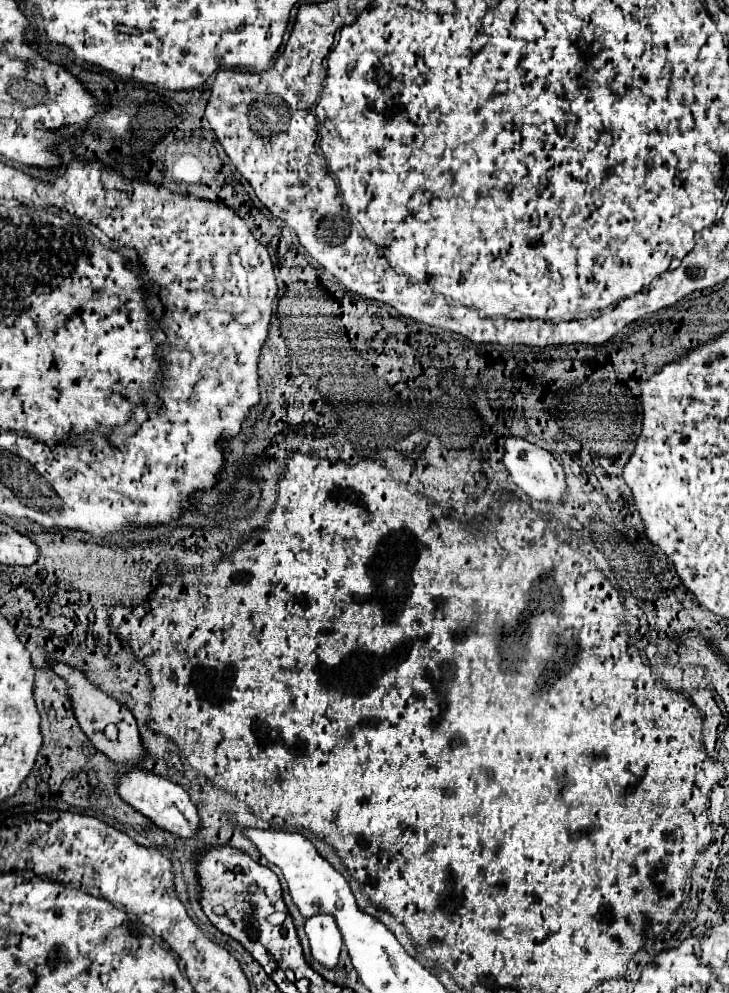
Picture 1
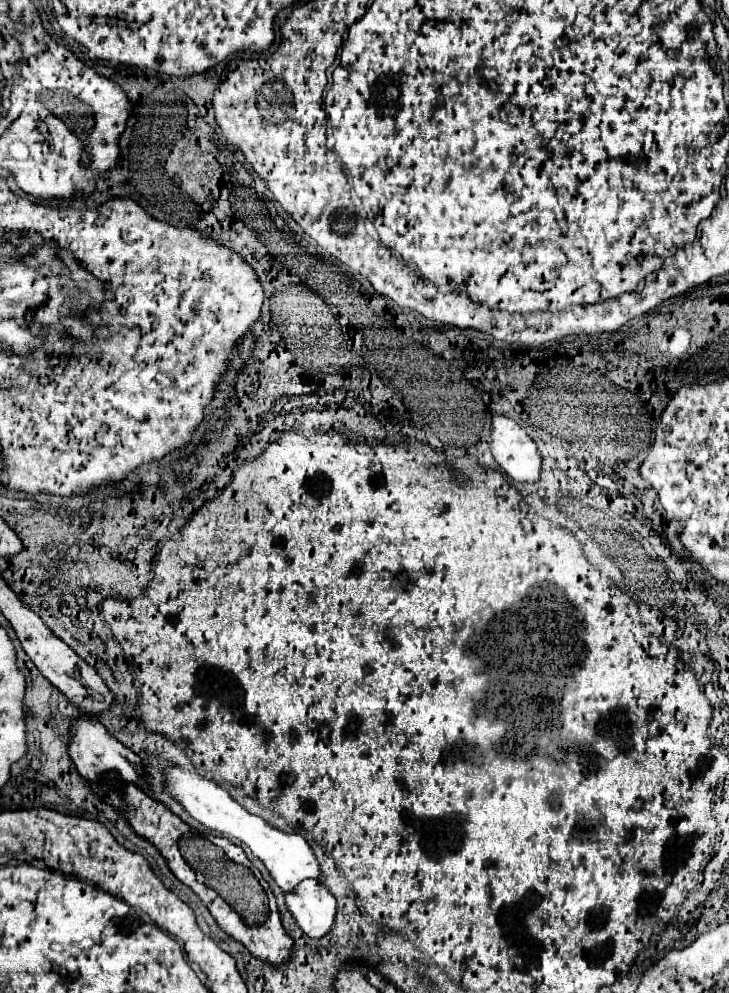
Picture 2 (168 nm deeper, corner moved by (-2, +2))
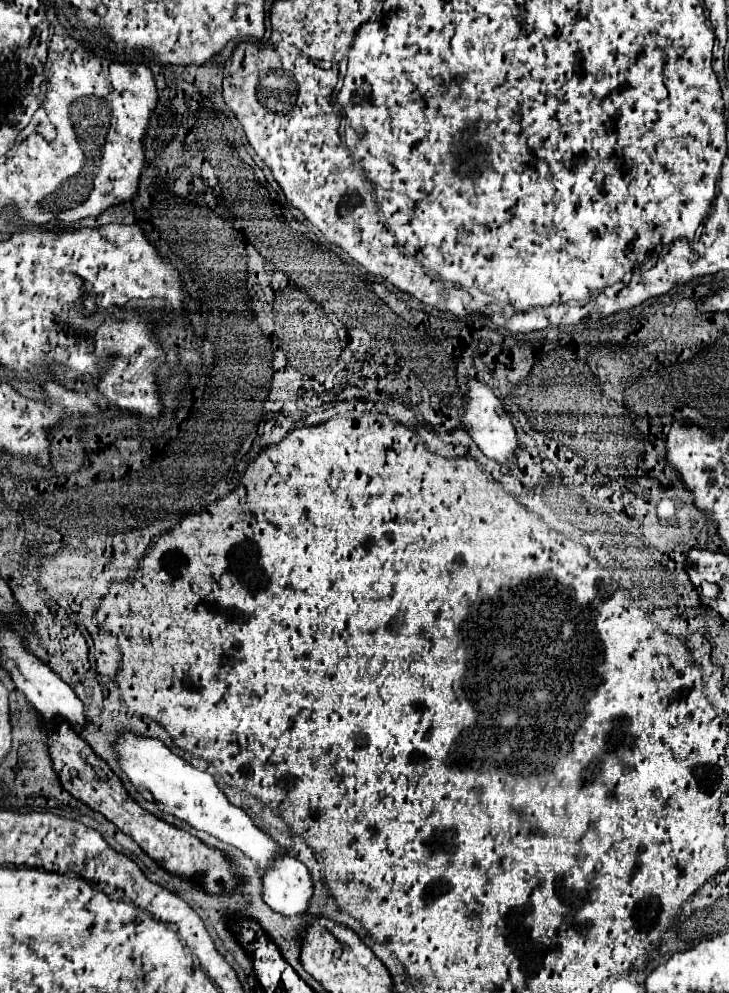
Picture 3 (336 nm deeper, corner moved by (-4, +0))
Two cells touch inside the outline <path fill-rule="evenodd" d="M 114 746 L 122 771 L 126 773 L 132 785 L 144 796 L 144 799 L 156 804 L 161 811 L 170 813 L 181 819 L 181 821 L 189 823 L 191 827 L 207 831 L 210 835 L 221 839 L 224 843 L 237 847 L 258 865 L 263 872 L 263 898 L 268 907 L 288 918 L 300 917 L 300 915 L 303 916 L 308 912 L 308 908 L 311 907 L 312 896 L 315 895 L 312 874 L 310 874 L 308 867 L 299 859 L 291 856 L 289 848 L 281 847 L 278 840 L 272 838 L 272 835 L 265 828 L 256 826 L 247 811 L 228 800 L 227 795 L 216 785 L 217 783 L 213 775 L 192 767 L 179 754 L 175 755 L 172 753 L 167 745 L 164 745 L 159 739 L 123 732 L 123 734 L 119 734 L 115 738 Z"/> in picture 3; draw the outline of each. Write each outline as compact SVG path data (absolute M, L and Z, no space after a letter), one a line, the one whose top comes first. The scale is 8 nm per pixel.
M123 732L115 738L114 746L120 767L132 785L144 799L156 804L161 811L237 847L250 857L262 872L267 871L280 858L291 857L289 848L281 847L278 840L272 838L265 828L255 825L247 811L228 800L227 795L216 785L213 775L192 767L179 754L172 753L159 739Z
M291 857L280 858L275 864L263 871L263 898L268 907L285 917L300 917L311 907L314 883L310 870L302 861Z

